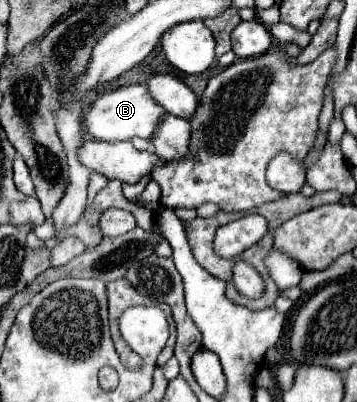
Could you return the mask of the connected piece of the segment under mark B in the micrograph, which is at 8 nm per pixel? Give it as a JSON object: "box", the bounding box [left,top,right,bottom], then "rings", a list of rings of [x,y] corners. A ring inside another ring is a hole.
{"box":[84,84,166,142],"rings":[[[134,84],[134,86],[122,86],[118,90],[108,90],[100,94],[90,106],[90,110],[84,114],[84,126],[88,134],[96,140],[116,142],[116,140],[132,140],[136,136],[144,140],[152,140],[158,122],[164,116],[166,116],[164,108],[160,108],[160,104],[156,104],[148,96],[148,90],[142,84]]]}

